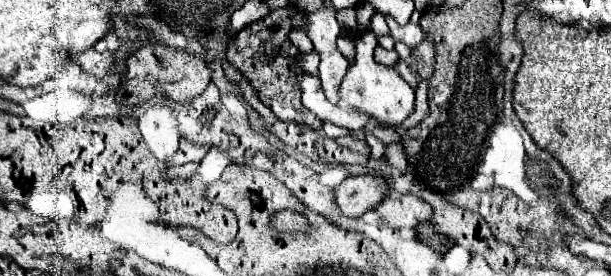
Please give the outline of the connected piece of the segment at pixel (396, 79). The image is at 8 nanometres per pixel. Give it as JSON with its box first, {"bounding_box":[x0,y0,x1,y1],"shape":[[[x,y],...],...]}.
{"bounding_box":[340,32,414,126],"shape":[[[364,32],[356,40],[356,62],[348,68],[342,86],[340,86],[340,96],[346,104],[354,106],[356,110],[368,112],[382,124],[392,124],[400,126],[404,118],[414,110],[414,88],[394,70],[382,64],[376,64],[372,54],[364,54],[364,48],[376,48],[376,36],[372,32]]]}

